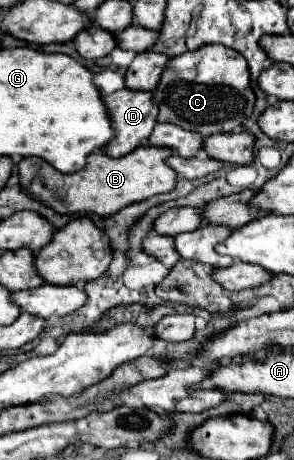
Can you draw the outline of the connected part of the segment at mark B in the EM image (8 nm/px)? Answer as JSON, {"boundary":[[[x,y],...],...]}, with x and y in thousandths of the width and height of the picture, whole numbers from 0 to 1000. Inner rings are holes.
{"boundary":[[[517,315],[469,320],[408,346],[381,346],[333,328],[299,341],[293,367],[272,367],[245,380],[190,372],[177,359],[156,359],[156,350],[129,341],[82,341],[54,363],[75,415],[109,433],[122,437],[136,433],[136,441],[170,446],[190,463],[204,467],[327,463],[340,472],[367,472],[442,441],[490,437],[517,424],[571,420],[578,411],[592,411],[599,376],[565,359],[565,341],[578,337],[585,328],[571,320],[517,320]]]}

